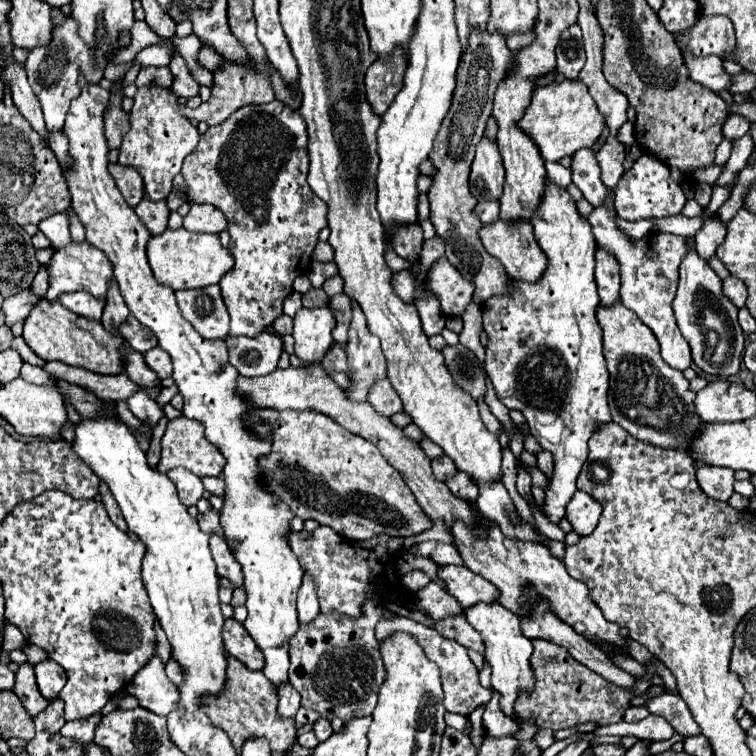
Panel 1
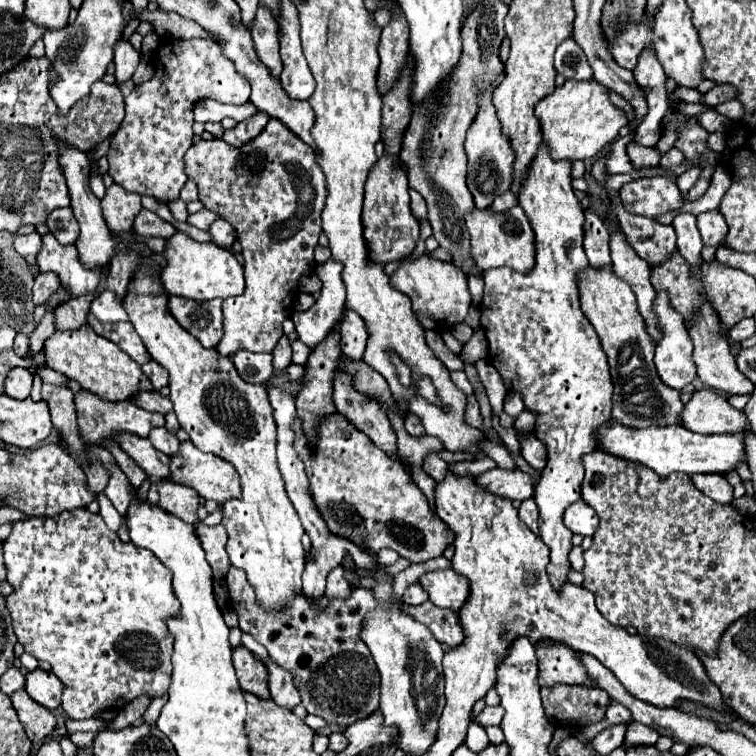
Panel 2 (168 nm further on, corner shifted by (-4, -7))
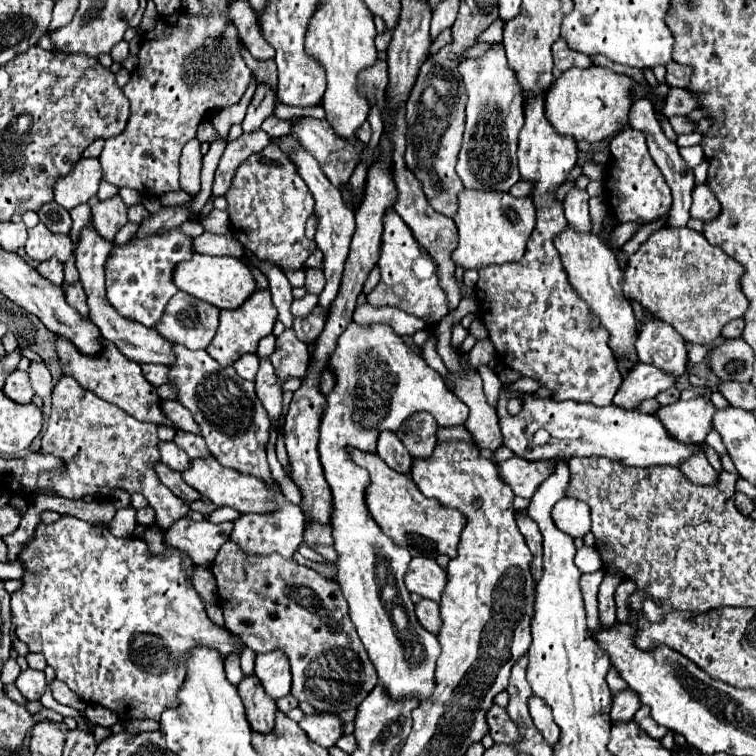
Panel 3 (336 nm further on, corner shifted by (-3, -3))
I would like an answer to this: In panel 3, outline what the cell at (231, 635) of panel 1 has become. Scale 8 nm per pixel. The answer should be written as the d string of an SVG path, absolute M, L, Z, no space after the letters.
M255 675L253 677L243 677L237 691L239 691L239 697L245 705L245 713L247 713L247 721L251 725L251 729L261 731L261 733L271 731L271 727L275 725L277 705L263 691L263 687L259 685L259 679Z

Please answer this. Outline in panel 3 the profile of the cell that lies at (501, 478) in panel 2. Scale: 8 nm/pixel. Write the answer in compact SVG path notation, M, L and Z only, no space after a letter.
M511 457L499 463L499 473L505 483L511 485L513 493L519 497L533 497L539 485L555 471L557 461L527 461L523 457Z

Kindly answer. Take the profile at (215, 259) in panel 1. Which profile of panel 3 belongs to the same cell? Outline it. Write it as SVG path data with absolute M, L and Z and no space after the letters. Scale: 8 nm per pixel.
M195 253L193 259L187 263L179 263L175 267L173 281L181 291L205 303L211 303L217 309L237 309L257 289L251 269L245 267L237 257L211 257L211 255L201 255L201 253Z

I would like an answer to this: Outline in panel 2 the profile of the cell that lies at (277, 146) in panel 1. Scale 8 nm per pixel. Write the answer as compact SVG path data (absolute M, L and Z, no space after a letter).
M270 119L268 125L264 127L264 131L244 143L244 147L232 147L228 143L224 143L222 139L212 139L212 141L198 141L194 143L186 157L186 175L188 179L192 179L196 185L198 185L198 193L200 193L200 201L206 209L214 211L216 215L224 217L228 223L232 223L232 227L236 229L238 233L238 243L242 245L242 255L244 255L244 271L246 271L246 289L244 289L244 295L236 295L232 299L226 299L224 301L224 337L222 341L218 343L218 353L220 355L226 355L226 357L232 357L236 351L254 351L254 353L270 353L274 349L274 345L278 343L278 339L284 335L282 331L282 323L284 319L288 317L288 313L294 309L294 295L298 295L300 291L300 279L304 275L310 275L314 273L314 267L316 267L316 261L314 261L314 249L318 245L318 237L322 233L322 219L320 219L320 213L322 213L322 207L326 203L326 183L324 183L324 173L320 171L320 167L316 167L316 161L314 161L314 149L310 145L306 145L298 135L292 135L288 133L288 127L284 127L284 123L280 123L278 119Z

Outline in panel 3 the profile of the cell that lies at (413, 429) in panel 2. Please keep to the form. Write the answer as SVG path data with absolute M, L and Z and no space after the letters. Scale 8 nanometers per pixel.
M419 411L403 421L403 425L397 431L397 437L413 457L429 457L437 445L435 433L437 433L435 419L429 413Z

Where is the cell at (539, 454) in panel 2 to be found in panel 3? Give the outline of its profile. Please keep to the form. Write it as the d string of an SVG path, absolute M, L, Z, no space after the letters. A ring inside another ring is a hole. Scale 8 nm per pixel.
M507 385L501 387L497 399L497 417L499 427L505 439L505 447L509 447L515 455L537 461L537 459L571 459L571 457L607 457L631 467L651 467L651 465L679 465L695 449L701 445L683 445L667 435L661 421L655 415L641 411L625 411L613 405L597 407L591 403L575 403L563 401L555 403L553 399L537 399L533 393L521 395L521 411L517 415L507 413L507 399L515 391L507 391ZM545 429L549 433L549 441L545 445L537 445L533 435Z

